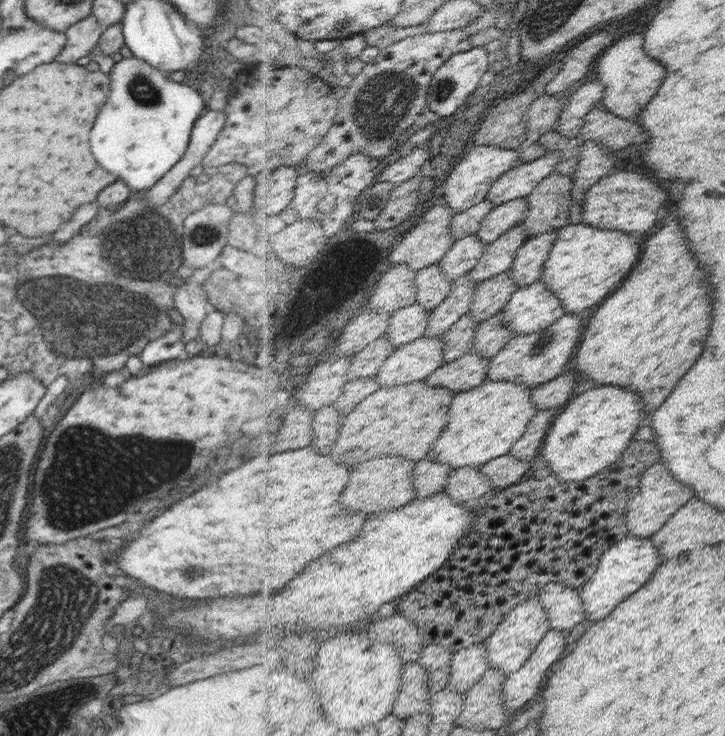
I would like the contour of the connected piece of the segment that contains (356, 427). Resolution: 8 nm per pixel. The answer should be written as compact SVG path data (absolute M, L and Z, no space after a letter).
M428 380L384 387L371 394L344 421L332 456L350 466L358 466L376 456L405 456L418 463L426 459L451 422L451 406L458 392L430 385Z

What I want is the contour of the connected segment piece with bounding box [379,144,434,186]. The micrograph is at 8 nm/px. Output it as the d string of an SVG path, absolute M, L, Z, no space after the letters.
M424 144L418 146L410 156L398 159L388 166L379 179L384 182L393 182L398 186L412 180L420 173L420 168L426 164L426 160L430 160L434 156L434 152L428 153L427 149L424 148Z

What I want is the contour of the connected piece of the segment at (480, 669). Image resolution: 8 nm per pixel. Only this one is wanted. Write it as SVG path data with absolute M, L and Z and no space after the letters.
M487 641L459 650L451 664L450 685L460 692L470 692L492 666Z

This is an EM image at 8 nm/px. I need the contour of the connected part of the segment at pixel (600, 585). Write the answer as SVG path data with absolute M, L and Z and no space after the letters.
M632 533L615 544L604 556L599 572L582 588L584 590L582 596L590 621L598 623L608 618L619 607L619 604L647 586L663 563L664 553L655 544L653 537L644 538Z

